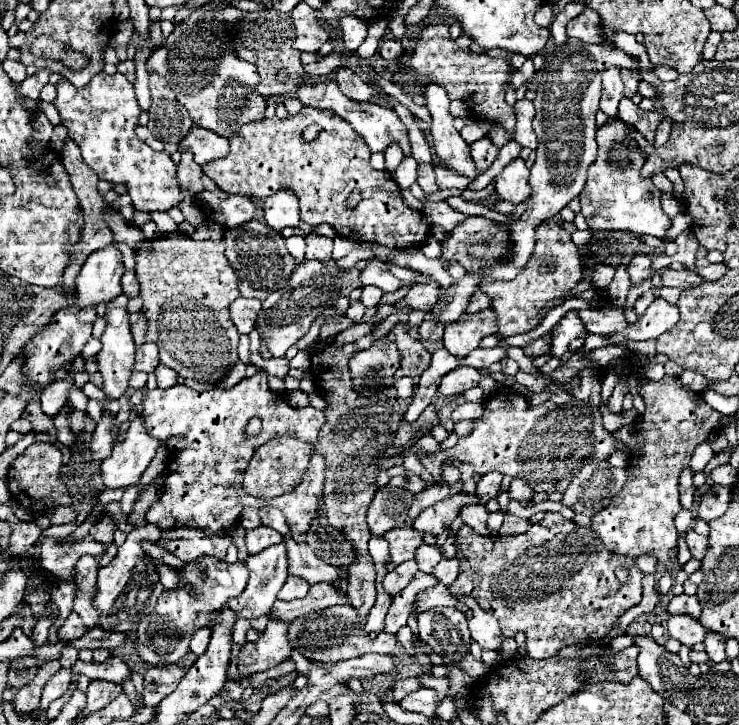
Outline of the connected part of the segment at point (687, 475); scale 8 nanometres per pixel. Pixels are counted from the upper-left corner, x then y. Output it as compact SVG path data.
M685 468L679 478L679 492L681 492L681 506L691 510L693 498L695 498L695 486L693 486L693 472L691 468Z

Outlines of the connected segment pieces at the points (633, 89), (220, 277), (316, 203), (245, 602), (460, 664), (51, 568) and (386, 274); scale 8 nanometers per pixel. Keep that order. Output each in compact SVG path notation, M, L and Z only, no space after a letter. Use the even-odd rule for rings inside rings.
M621 68L621 78L623 78L623 84L625 84L625 96L631 98L633 94L637 94L637 86L639 86L637 76L631 70Z
M167 234L153 240L153 244L141 242L135 248L135 272L141 280L141 298L143 298L143 314L149 320L147 342L159 344L161 362L173 370L181 378L191 378L197 382L217 382L229 374L229 370L239 360L237 344L239 332L229 318L229 304L241 296L237 286L237 276L225 258L225 240L213 242L203 240L197 242L185 234Z
M303 108L297 116L289 116L285 120L279 120L277 116L273 116L273 118L263 118L263 120L257 120L253 124L239 128L239 132L229 138L229 154L219 160L211 160L203 164L201 170L221 190L229 194L245 194L251 198L265 200L267 196L273 196L277 190L289 188L297 194L301 202L301 220L309 222L311 226L325 222L333 226L333 230L343 238L377 242L377 244L383 244L387 248L397 248L397 250L423 244L427 236L431 234L431 224L425 220L425 216L419 210L413 210L403 202L399 184L393 180L389 172L371 170L369 156L371 156L371 150L367 148L367 142L363 142L363 138L357 132L353 132L351 124L347 124L341 116L337 116L331 110L319 112L315 108ZM309 124L319 124L323 130L315 142L307 144L303 142L301 132ZM353 190L361 190L363 198L355 210L347 210L345 202Z
M283 544L265 548L263 552L249 556L247 560L249 582L241 596L229 598L227 608L239 618L259 618L271 610L279 588L287 578L287 556L283 556Z
M431 608L431 610L423 612L423 614L419 614L417 620L419 620L419 636L421 636L421 640L427 642L433 648L435 654L443 656L449 666L455 666L455 668L467 672L473 680L479 680L489 672L489 666L485 662L475 660L469 654L471 636L469 636L467 620L465 620L461 610L457 610L457 608Z
M91 536L83 538L81 542L75 542L69 552L63 552L63 544L59 544L55 538L43 538L41 540L41 560L39 568L41 572L47 572L47 576L57 580L73 580L73 566L83 554L103 554L105 546L95 542Z
M369 260L369 262L367 262L367 268L361 272L359 280L361 280L361 284L365 284L365 286L369 286L369 284L377 286L377 288L381 288L383 292L397 292L399 288L405 286L405 282L401 282L399 278L395 278L395 276L389 272L387 264L381 262L381 260Z

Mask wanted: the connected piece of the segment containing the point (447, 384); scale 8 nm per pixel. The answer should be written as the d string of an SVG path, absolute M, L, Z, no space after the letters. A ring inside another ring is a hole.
M457 366L455 370L447 372L441 382L437 384L437 392L441 396L459 396L459 394L465 394L469 388L477 386L481 380L479 372L471 366Z

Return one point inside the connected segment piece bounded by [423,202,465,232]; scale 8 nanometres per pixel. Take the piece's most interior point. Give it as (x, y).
(441, 213)

